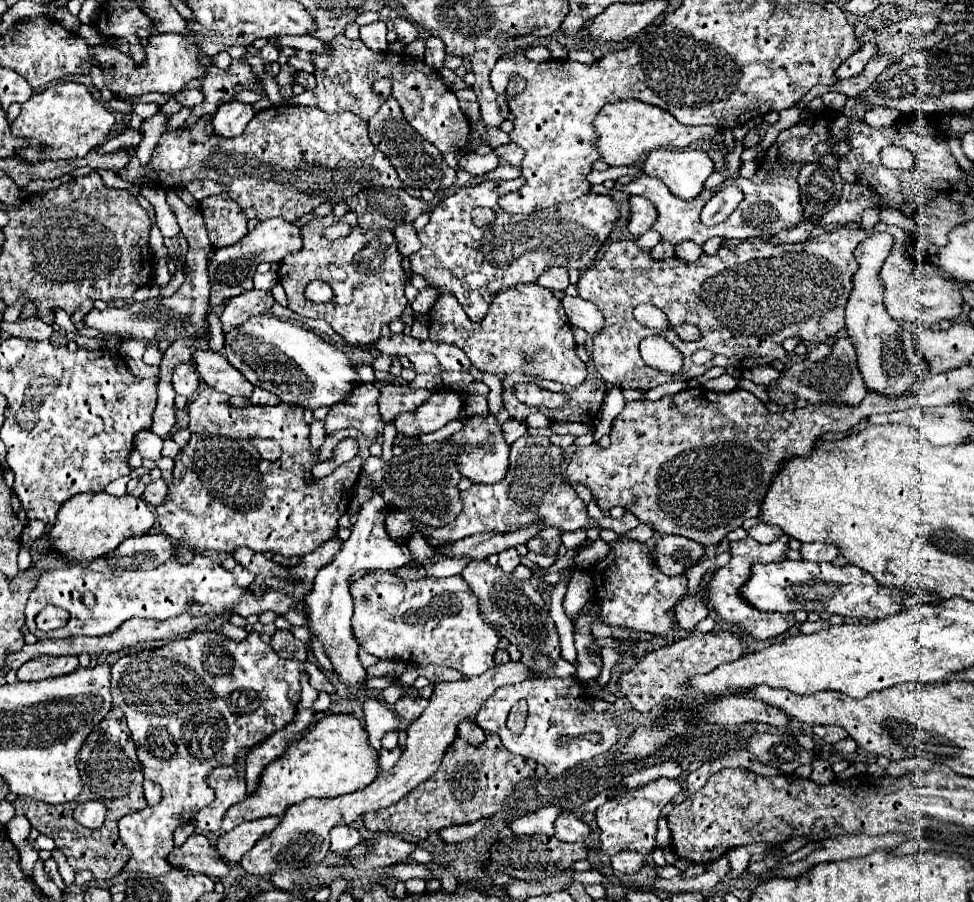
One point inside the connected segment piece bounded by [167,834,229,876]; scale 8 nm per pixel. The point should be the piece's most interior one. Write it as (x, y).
(194, 856)

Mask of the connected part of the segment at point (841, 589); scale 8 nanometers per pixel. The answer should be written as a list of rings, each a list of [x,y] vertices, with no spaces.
[[[781,560],[771,564],[753,564],[751,576],[747,584],[741,588],[743,600],[747,600],[753,608],[761,612],[827,612],[827,614],[841,614],[847,618],[869,618],[879,620],[891,614],[897,614],[901,610],[903,600],[907,594],[883,588],[863,572],[861,568],[849,564],[843,568],[835,568],[829,562],[805,562],[805,560]]]

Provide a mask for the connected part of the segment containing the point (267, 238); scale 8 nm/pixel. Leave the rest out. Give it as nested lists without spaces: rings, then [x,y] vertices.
[[[279,218],[259,222],[257,228],[249,232],[237,244],[215,250],[215,258],[209,264],[209,276],[211,276],[211,296],[209,296],[211,306],[209,308],[221,306],[225,300],[252,290],[253,275],[261,262],[281,262],[287,254],[295,254],[301,250],[303,250],[303,240],[301,240],[301,228],[297,224],[291,224]]]

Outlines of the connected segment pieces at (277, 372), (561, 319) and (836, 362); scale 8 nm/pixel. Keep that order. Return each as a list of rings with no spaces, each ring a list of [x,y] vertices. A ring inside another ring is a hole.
[[[251,316],[245,324],[225,334],[225,356],[253,386],[259,386],[275,394],[281,402],[303,410],[347,402],[353,388],[363,384],[353,362],[341,348],[321,340],[311,330],[275,316]]]
[[[521,284],[499,292],[481,322],[471,322],[455,296],[441,294],[429,312],[429,340],[461,348],[477,370],[499,378],[521,372],[539,380],[557,380],[565,386],[579,386],[587,378],[587,366],[575,354],[577,344],[571,340],[571,326],[561,302],[539,284]]]
[[[847,336],[839,338],[839,342],[835,342],[831,358],[827,356],[819,362],[799,360],[795,364],[791,364],[787,370],[783,370],[779,374],[779,378],[767,386],[769,400],[775,402],[775,404],[781,404],[781,406],[791,404],[799,398],[807,400],[809,404],[847,404],[847,406],[855,406],[865,398],[865,394],[867,394],[867,390],[865,390],[861,372],[857,370],[857,354],[855,354],[855,348],[853,348],[853,344]]]

